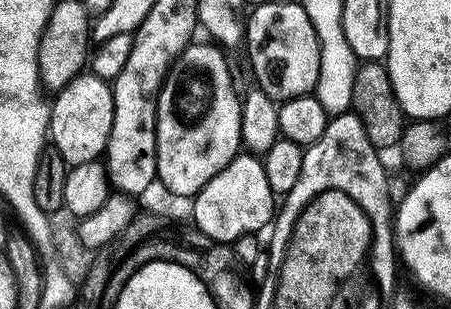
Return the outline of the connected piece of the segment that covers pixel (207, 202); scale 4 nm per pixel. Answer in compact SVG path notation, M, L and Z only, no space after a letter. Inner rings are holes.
M250 152L239 153L223 170L216 172L193 199L192 222L214 244L233 244L246 234L257 235L258 230L269 227L276 217L276 195L268 188L262 158Z

